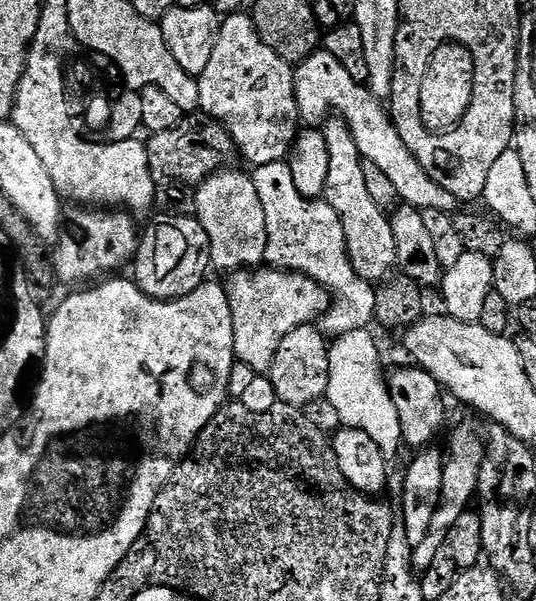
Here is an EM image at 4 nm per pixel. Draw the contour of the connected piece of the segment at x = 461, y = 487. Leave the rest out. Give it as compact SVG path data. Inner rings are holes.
M461 427L454 433L453 440L449 443L449 455L447 451L444 456L443 489L435 517L431 519L431 529L427 531L423 545L413 549L413 565L418 572L423 573L431 565L431 561L435 561L435 553L439 553L439 545L443 545L443 537L447 537L451 525L455 525L455 521L459 521L459 517L470 510L472 503L469 502L474 502L479 485L479 469L485 460L485 444L486 440L482 436L480 439L469 427Z

